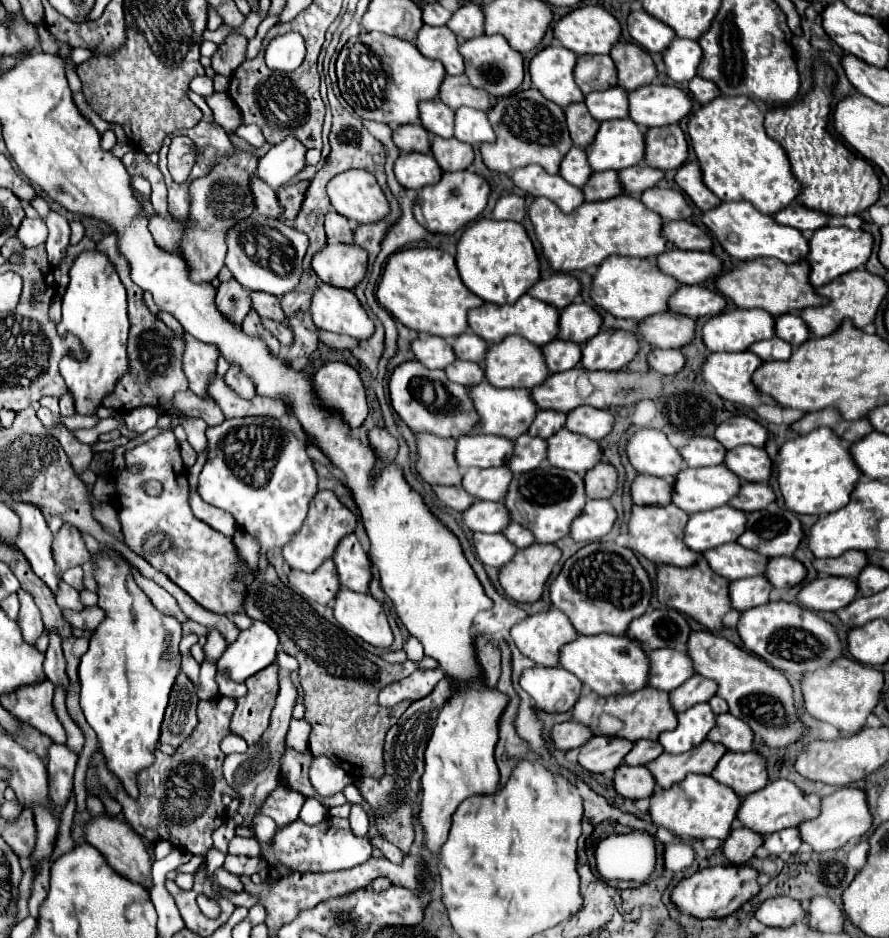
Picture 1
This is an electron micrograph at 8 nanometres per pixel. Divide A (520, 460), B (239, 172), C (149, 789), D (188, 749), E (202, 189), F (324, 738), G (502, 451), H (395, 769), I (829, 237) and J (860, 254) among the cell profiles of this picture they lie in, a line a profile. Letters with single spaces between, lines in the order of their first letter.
A
B E
C D
F
G
H
I J

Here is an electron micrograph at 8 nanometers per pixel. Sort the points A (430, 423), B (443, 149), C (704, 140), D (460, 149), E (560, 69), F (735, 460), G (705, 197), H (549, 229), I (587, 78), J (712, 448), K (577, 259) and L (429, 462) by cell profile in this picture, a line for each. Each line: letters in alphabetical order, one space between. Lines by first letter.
A
B D
C
E
F
G
H K
I
J
L

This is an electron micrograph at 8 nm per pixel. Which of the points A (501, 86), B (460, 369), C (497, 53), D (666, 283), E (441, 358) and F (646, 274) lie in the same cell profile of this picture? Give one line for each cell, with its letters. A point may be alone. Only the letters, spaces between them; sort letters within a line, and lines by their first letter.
A C
B
D F
E

